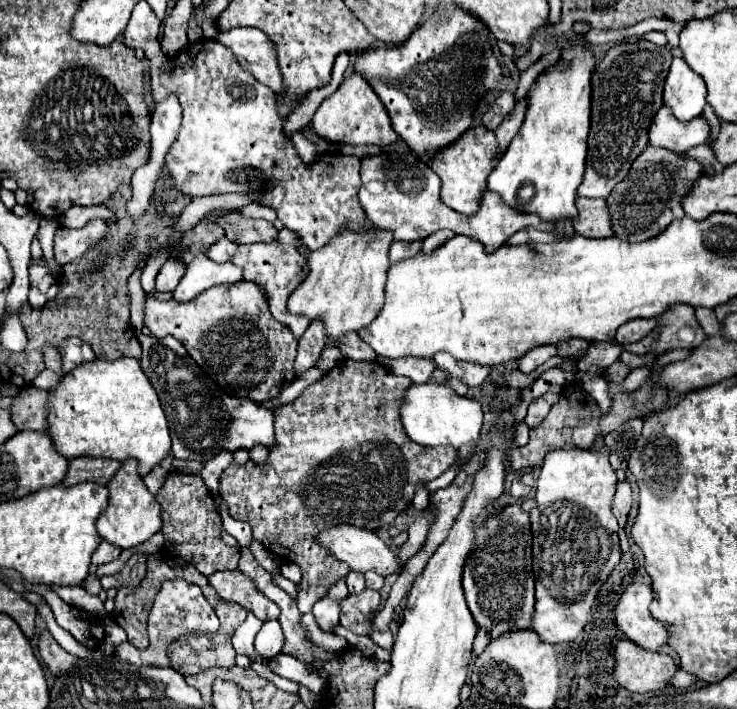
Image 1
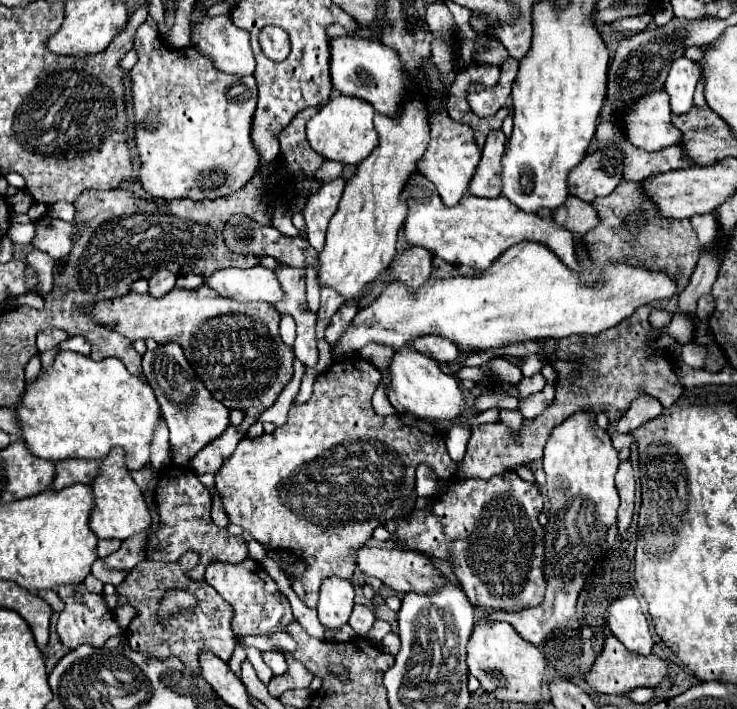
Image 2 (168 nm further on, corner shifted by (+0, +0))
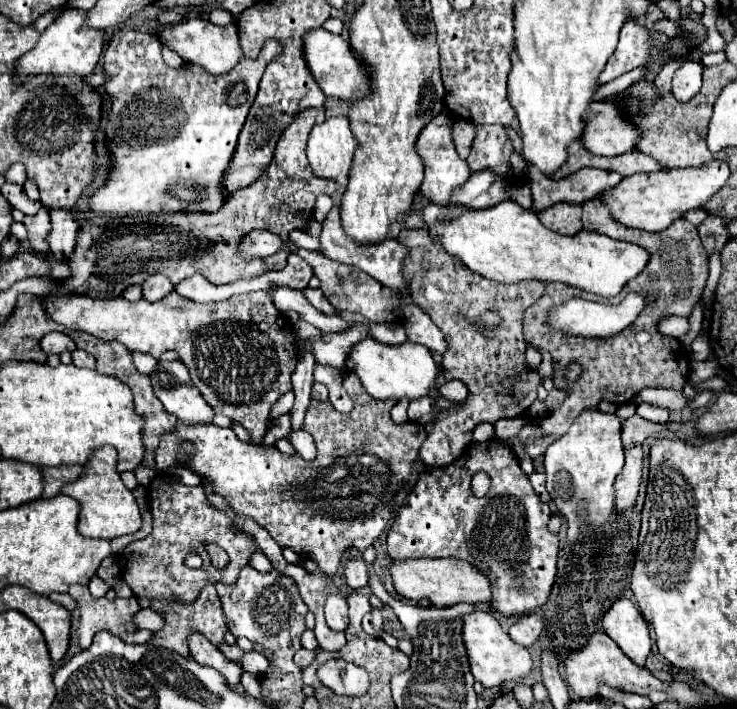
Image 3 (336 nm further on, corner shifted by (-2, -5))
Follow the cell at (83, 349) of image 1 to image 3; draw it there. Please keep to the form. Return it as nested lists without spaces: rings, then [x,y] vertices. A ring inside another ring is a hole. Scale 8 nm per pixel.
[[[74,350],[72,352],[72,362],[76,366],[80,366],[80,368],[94,368],[94,364],[96,364],[94,356],[88,354],[88,352],[84,352],[84,350]]]

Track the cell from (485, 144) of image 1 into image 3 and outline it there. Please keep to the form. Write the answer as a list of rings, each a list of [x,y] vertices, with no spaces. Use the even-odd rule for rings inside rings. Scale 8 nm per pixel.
[[[444,110],[434,120],[430,120],[418,136],[418,154],[424,158],[424,166],[426,166],[424,168],[424,182],[422,182],[420,190],[428,200],[432,200],[440,206],[448,206],[452,192],[456,188],[460,188],[470,178],[470,168],[468,168],[466,160],[462,160],[454,148],[452,124],[454,124],[452,116]]]

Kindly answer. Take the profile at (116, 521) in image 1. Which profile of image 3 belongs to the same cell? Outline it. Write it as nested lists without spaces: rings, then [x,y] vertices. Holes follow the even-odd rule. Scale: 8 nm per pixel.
[[[100,446],[94,450],[94,456],[86,464],[86,470],[80,476],[80,480],[66,484],[66,488],[62,488],[62,494],[76,498],[82,506],[80,518],[78,518],[78,532],[82,532],[82,536],[112,540],[140,530],[140,524],[142,524],[140,508],[136,504],[132,490],[128,490],[122,484],[120,474],[116,470],[116,462],[118,462],[118,454],[114,452],[114,448]]]

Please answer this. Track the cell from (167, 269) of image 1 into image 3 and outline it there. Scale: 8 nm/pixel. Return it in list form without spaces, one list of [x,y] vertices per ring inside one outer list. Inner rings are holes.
[[[154,274],[142,284],[142,292],[144,292],[144,300],[158,302],[158,300],[166,298],[170,292],[174,292],[174,284],[170,282],[168,276]]]

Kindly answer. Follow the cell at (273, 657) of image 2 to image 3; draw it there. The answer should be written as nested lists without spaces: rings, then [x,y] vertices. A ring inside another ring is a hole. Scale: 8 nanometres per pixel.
[[[256,650],[246,652],[246,654],[242,656],[242,660],[240,660],[242,670],[246,670],[246,672],[250,672],[250,674],[254,674],[254,676],[262,676],[262,674],[266,672],[266,668],[270,668],[270,664],[272,664],[272,662],[270,662],[264,654],[258,654]]]

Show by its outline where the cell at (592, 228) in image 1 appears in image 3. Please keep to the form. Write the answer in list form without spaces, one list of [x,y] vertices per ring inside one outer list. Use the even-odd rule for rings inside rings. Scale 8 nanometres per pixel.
[[[558,202],[544,212],[538,212],[540,222],[560,234],[578,234],[582,230],[582,206],[570,202]]]

